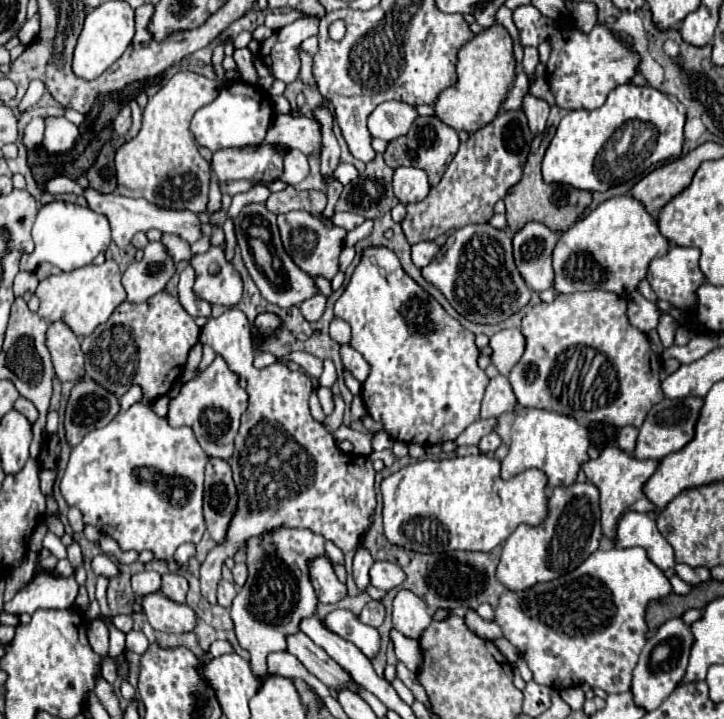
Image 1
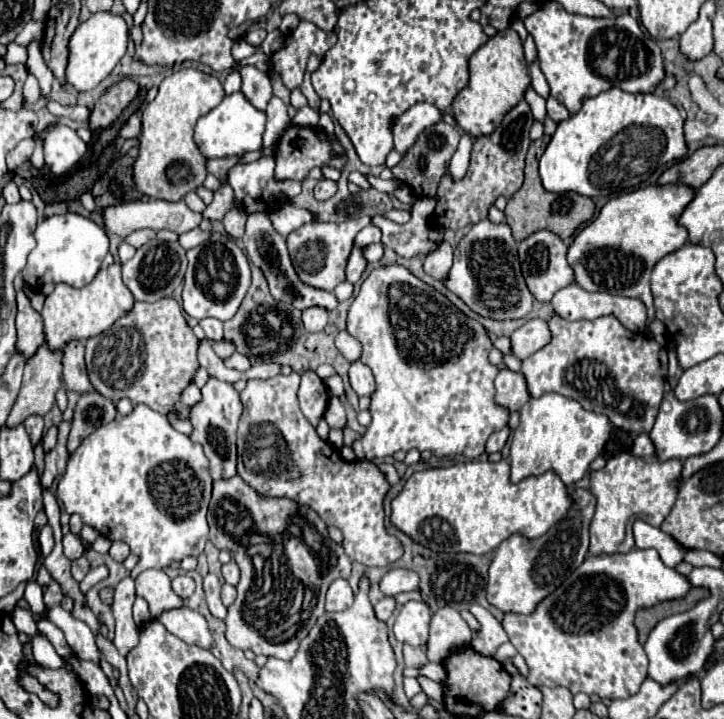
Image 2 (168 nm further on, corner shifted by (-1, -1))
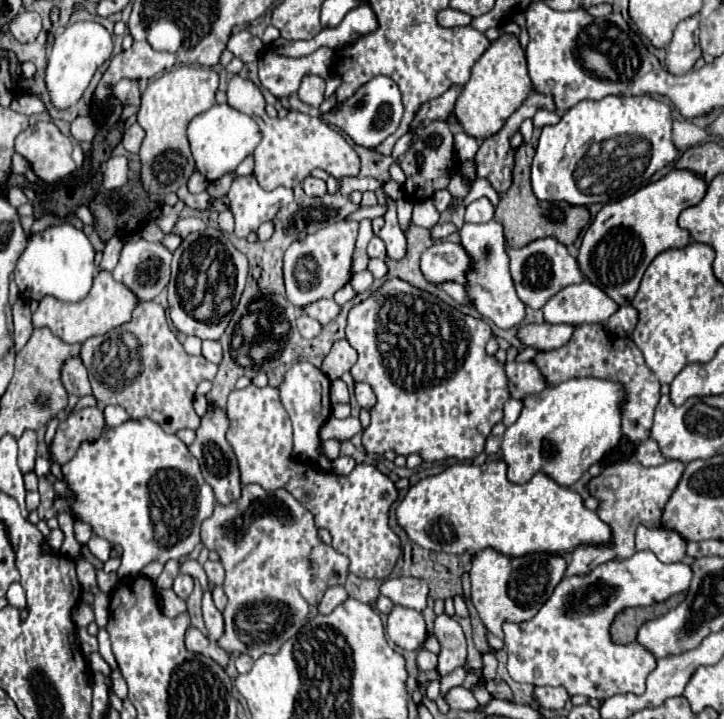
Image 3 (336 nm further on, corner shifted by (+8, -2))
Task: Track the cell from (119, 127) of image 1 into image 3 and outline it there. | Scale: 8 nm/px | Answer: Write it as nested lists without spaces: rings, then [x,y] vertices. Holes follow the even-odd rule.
[[[132,124],[126,132],[124,132],[124,138],[122,138],[122,144],[128,152],[132,154],[138,154],[140,150],[140,144],[144,140],[144,130],[138,126],[138,124]]]

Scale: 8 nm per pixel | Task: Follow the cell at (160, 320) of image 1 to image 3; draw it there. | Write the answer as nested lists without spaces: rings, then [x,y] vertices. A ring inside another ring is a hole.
[[[140,302],[132,312],[132,320],[122,324],[122,328],[86,340],[80,358],[86,364],[92,394],[98,402],[106,406],[118,404],[134,420],[150,418],[168,434],[176,434],[182,428],[196,430],[200,426],[200,416],[192,406],[194,392],[202,380],[214,380],[218,372],[218,366],[210,364],[204,356],[184,352],[178,336],[168,328],[164,308],[154,302]]]

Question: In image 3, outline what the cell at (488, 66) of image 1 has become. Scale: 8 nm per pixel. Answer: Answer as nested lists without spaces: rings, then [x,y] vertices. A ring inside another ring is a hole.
[[[502,34],[474,64],[472,76],[464,84],[462,96],[454,106],[454,116],[458,118],[466,134],[478,140],[486,140],[504,126],[508,116],[512,116],[522,106],[530,92],[532,80],[526,70],[526,54],[516,36]]]

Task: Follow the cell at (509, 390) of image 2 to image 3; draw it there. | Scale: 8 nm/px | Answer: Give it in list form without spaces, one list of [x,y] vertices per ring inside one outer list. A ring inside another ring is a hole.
[[[534,360],[528,362],[506,362],[506,374],[510,380],[512,398],[526,398],[530,394],[538,394],[548,388],[544,374],[540,372]]]

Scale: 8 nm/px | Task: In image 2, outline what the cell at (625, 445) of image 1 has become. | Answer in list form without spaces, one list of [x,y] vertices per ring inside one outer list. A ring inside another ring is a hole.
[[[639,433],[635,437],[633,447],[631,447],[631,453],[635,457],[653,457],[655,455],[655,447],[653,447],[653,443],[651,443],[651,439],[649,439],[647,433]]]

